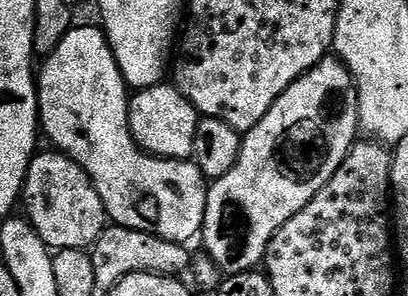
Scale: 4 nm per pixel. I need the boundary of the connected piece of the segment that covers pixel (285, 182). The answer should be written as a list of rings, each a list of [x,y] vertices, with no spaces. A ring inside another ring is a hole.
[[[329,54],[323,60],[317,62],[309,72],[302,74],[302,78],[298,78],[293,82],[280,95],[278,102],[274,102],[274,106],[270,106],[270,110],[262,118],[262,122],[258,122],[258,126],[254,126],[243,137],[240,153],[238,154],[238,162],[234,166],[234,170],[230,170],[230,174],[226,174],[222,178],[211,181],[208,197],[206,198],[206,214],[204,215],[204,227],[202,229],[203,251],[217,265],[221,273],[251,272],[263,261],[264,256],[268,253],[268,247],[274,238],[274,234],[279,228],[286,226],[286,222],[290,222],[290,218],[294,218],[294,214],[298,214],[298,210],[302,210],[307,206],[323,190],[326,182],[330,182],[330,178],[334,178],[338,166],[342,166],[342,162],[348,156],[348,152],[353,144],[356,143],[360,131],[360,111],[358,110],[356,84],[353,82],[352,75],[346,65],[335,55]]]

